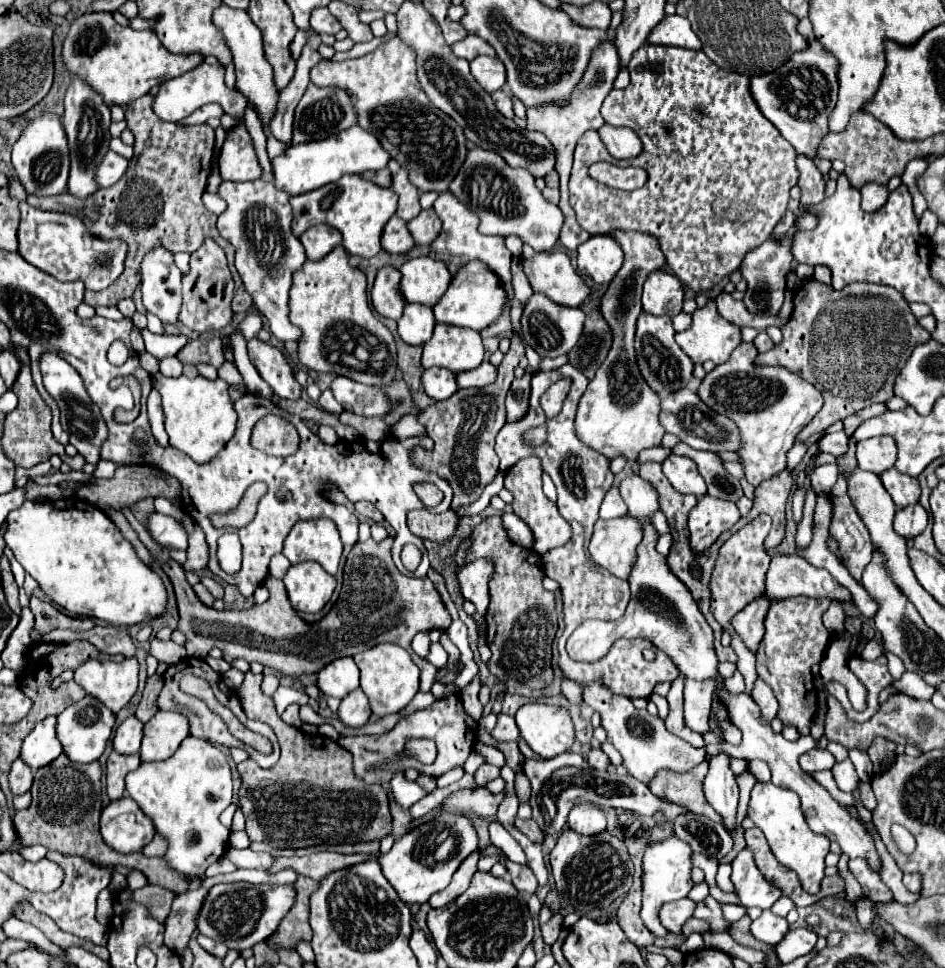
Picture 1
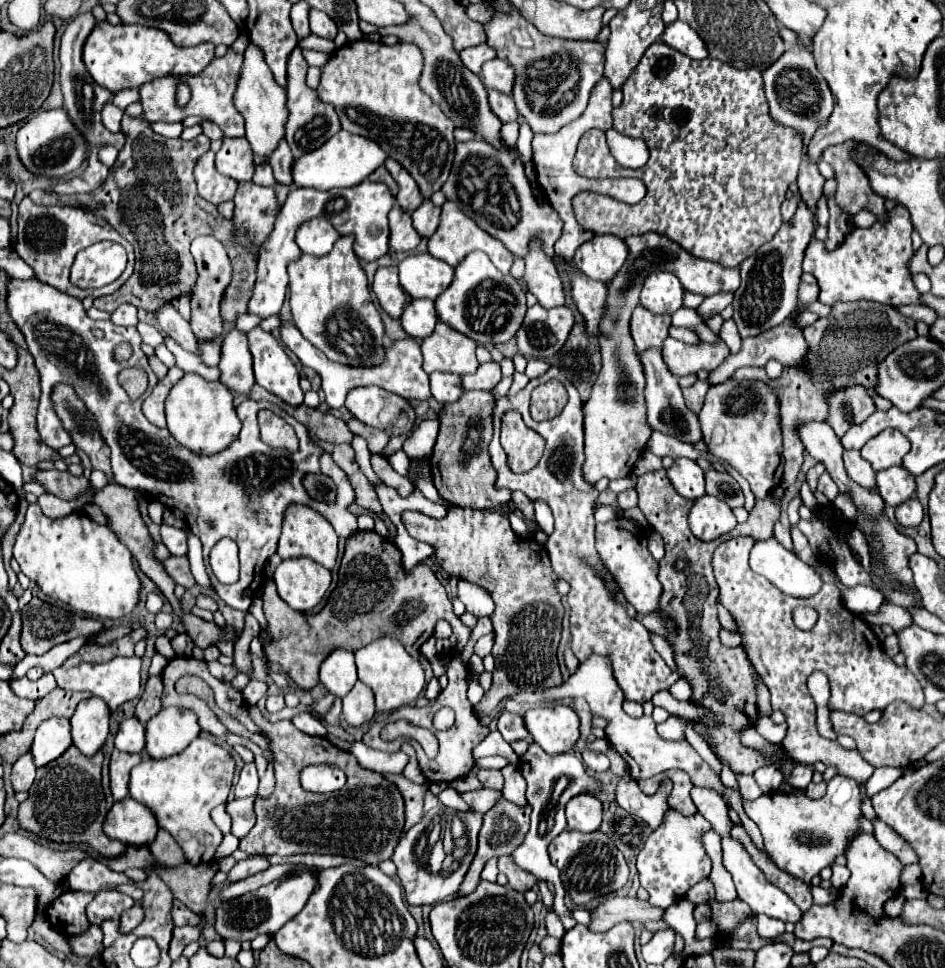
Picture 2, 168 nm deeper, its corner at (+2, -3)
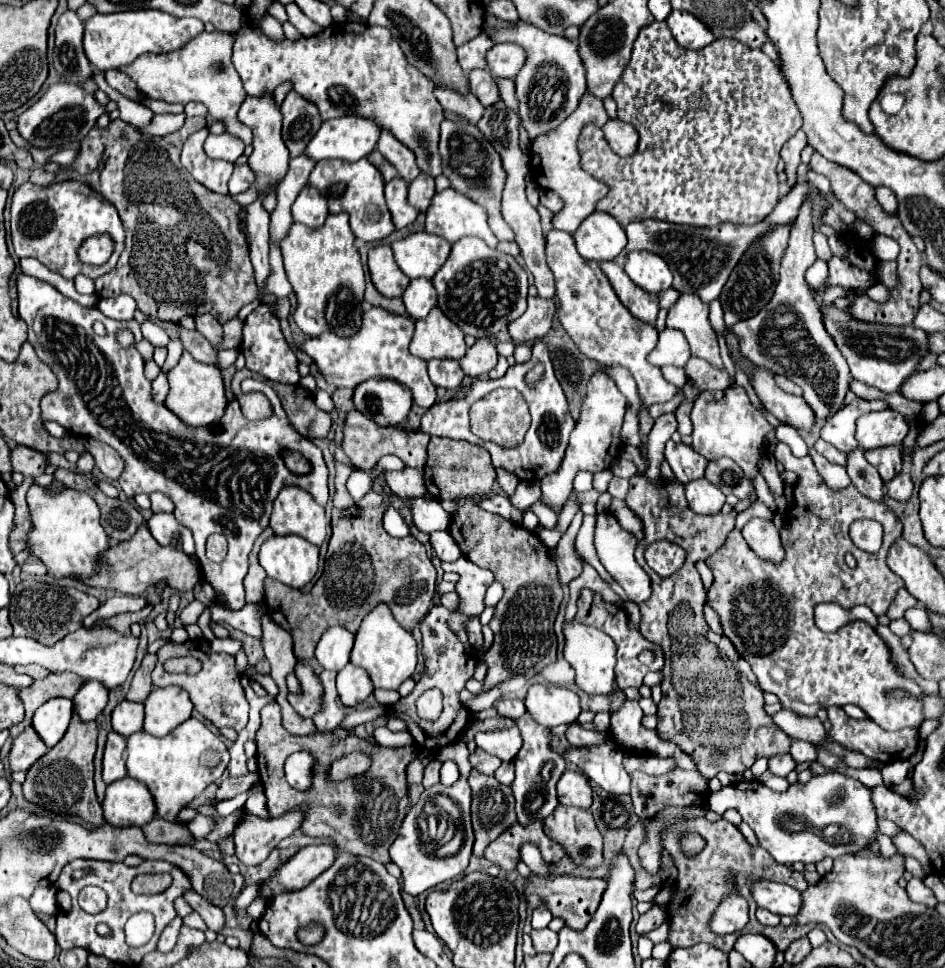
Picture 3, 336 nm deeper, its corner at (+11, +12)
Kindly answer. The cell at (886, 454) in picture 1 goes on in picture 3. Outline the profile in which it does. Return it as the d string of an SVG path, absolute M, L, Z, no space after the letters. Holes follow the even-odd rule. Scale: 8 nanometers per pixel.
M882 410L864 414L856 422L856 440L862 450L880 446L900 446L908 434L908 424L900 412Z

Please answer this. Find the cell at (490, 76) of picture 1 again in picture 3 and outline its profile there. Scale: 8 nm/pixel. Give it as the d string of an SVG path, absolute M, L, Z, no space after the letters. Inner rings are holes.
M504 42L504 44L494 44L486 52L486 64L490 72L498 78L514 78L516 72L524 64L524 50L516 44Z

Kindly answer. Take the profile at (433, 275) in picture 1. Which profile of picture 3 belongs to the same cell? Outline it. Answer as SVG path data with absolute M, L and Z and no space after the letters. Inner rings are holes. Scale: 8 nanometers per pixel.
M416 232L392 244L396 264L408 278L432 278L444 266L450 248L450 242L428 232Z

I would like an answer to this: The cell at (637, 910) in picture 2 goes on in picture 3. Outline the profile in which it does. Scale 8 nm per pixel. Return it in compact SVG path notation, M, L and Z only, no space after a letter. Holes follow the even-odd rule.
M530 874L530 884L526 888L526 900L532 908L540 900L544 900L548 904L552 916L564 918L570 928L580 930L590 922L594 910L600 904L600 898L602 898L606 886L608 886L606 878L576 878L576 876L566 876L566 874L548 874L548 876L540 878L540 876Z

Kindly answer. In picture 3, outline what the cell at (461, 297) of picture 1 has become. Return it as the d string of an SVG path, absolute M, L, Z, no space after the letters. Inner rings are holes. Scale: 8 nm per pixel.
M462 238L452 246L446 264L436 272L432 284L438 292L440 310L464 330L484 338L500 332L526 310L528 276L516 258L488 248L480 238Z

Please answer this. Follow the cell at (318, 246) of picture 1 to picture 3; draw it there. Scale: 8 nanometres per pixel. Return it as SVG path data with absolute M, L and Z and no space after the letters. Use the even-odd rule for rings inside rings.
M304 188L292 204L292 220L308 228L320 228L328 218L326 200L314 188Z

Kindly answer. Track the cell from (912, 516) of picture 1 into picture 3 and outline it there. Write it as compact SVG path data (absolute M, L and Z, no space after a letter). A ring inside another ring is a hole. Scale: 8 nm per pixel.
M900 472L896 478L890 480L890 484L886 486L888 488L888 496L898 500L898 502L908 502L910 496L912 496L912 478L908 472Z

